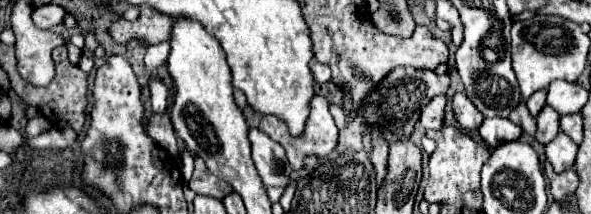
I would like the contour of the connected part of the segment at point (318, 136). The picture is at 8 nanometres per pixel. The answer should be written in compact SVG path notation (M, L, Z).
M319 94L313 96L311 112L309 112L309 122L305 124L305 130L299 134L299 138L293 138L293 136L289 134L289 128L285 128L285 124L283 124L281 120L273 118L271 114L267 114L267 116L261 118L259 130L265 132L269 138L273 138L275 142L279 142L279 144L285 148L287 158L289 158L289 164L291 164L291 168L293 168L295 172L303 170L305 158L309 158L309 156L315 156L315 158L325 158L325 156L329 156L329 154L335 150L335 146L337 146L337 132L339 132L337 126L335 126L333 116L329 114L327 98L323 98L323 96L319 96Z

